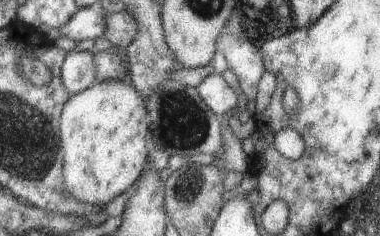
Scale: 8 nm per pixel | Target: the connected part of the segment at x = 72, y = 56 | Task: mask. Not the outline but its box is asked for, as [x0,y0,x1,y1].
[60,50,95,94]

